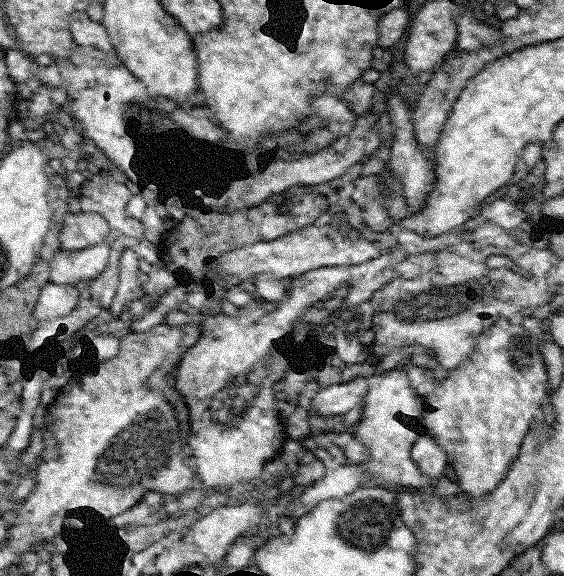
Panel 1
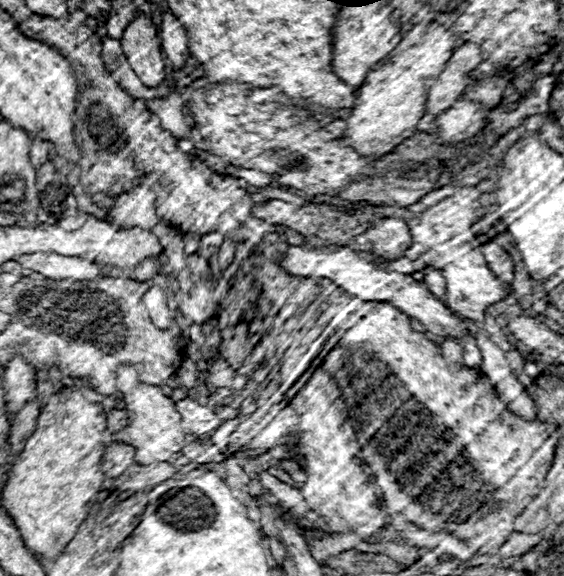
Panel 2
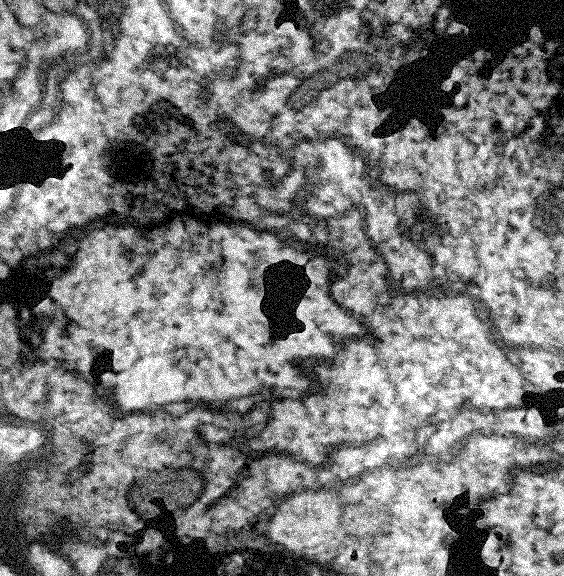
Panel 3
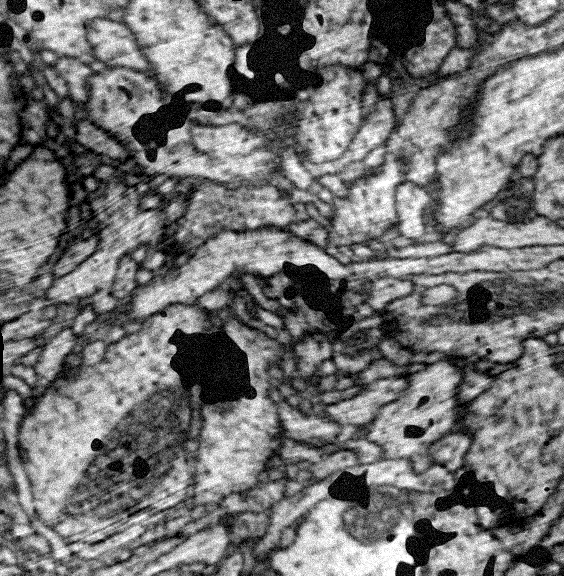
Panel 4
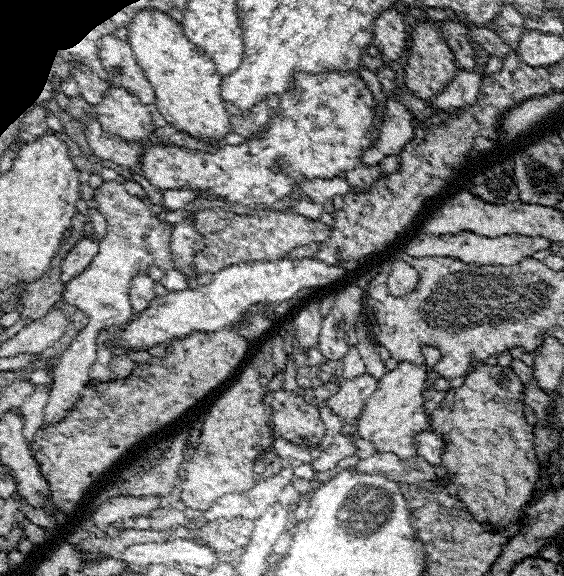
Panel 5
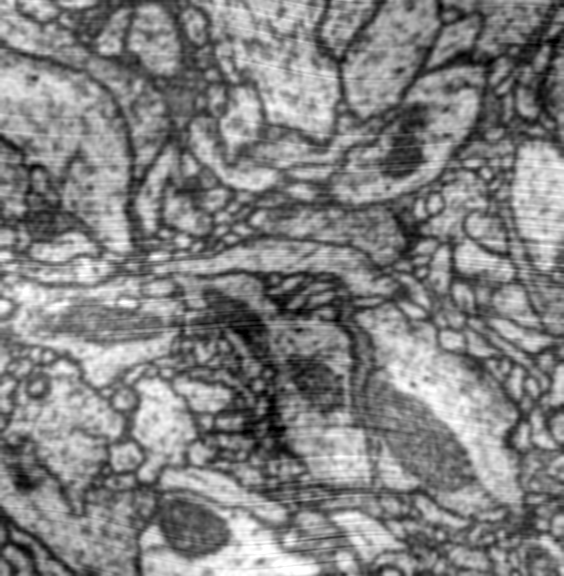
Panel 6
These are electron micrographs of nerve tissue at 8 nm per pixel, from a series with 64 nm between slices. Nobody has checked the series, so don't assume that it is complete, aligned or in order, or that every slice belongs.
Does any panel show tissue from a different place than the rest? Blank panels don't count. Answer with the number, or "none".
3

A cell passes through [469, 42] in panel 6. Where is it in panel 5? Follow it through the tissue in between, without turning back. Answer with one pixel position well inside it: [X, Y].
[117, 57]

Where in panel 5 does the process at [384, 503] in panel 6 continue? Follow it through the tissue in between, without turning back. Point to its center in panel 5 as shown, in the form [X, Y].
[164, 519]

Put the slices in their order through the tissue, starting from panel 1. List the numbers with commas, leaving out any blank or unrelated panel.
1, 6, 4, 5, 2

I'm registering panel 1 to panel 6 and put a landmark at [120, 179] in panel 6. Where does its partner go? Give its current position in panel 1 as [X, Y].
[451, 157]

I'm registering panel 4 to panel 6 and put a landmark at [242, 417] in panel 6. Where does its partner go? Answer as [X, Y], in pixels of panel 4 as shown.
[312, 427]

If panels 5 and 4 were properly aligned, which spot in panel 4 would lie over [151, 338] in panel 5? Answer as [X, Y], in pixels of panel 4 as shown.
[127, 323]

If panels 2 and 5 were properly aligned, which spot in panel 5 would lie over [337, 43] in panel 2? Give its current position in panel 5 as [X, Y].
[240, 28]

